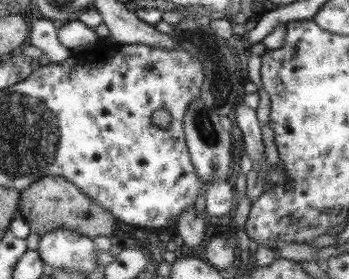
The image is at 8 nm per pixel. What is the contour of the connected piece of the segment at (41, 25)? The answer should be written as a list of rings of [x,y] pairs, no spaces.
[[[45,18],[28,19],[30,31],[28,34],[27,43],[35,48],[38,48],[50,64],[59,64],[59,61],[69,58],[74,51],[64,48],[57,39],[57,27],[51,21]]]

